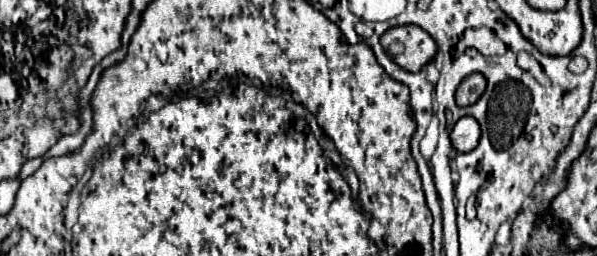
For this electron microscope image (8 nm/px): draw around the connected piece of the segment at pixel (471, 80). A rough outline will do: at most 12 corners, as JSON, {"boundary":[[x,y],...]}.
{"boundary":[[471,74],[455,94],[459,106],[471,106],[485,92],[483,74]]}

